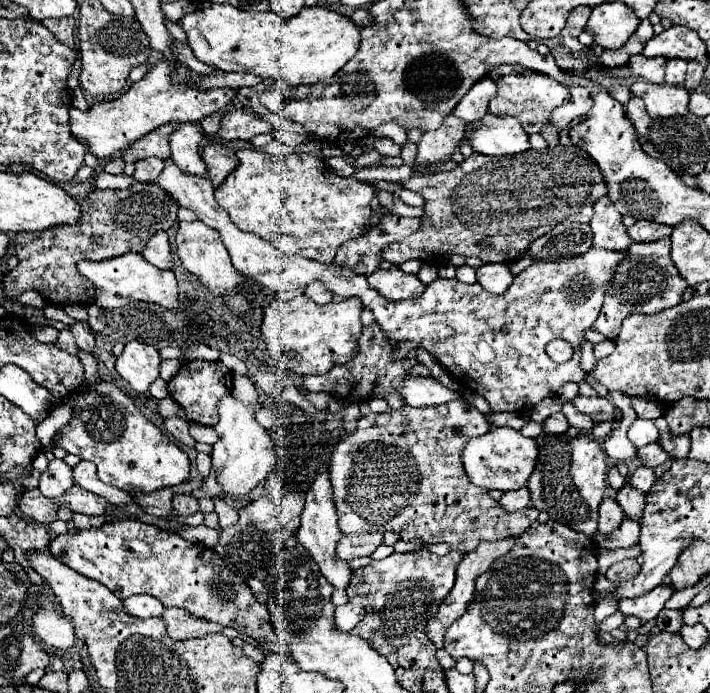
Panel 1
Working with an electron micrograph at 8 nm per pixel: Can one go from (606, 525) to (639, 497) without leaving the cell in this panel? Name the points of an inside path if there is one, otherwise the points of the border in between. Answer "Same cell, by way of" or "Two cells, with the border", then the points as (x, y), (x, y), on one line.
Two cells, with the border (613, 494), (613, 496), (616, 498), (616, 501), (619, 502), (619, 504), (623, 507), (626, 517)

